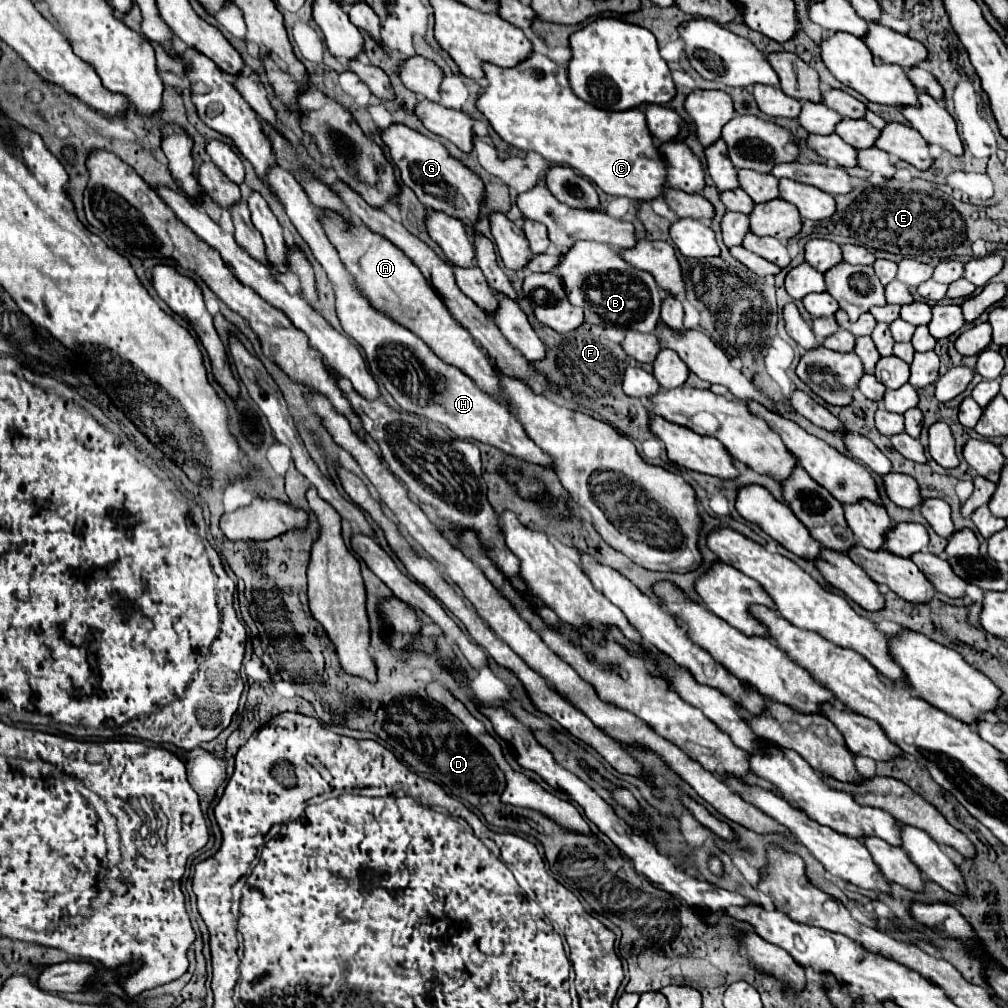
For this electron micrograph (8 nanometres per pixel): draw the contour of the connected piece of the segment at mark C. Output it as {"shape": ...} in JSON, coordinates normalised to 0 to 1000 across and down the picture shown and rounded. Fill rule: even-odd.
{"shape":[[[529,52],[525,60],[513,63],[511,67],[495,67],[485,63],[481,65],[481,75],[485,79],[485,85],[481,87],[481,93],[475,95],[473,107],[503,143],[517,149],[529,149],[549,163],[559,163],[574,169],[582,179],[592,183],[604,194],[620,194],[630,200],[644,200],[658,194],[658,188],[662,185],[662,165],[648,141],[640,111],[636,107],[612,113],[584,105],[568,93],[559,65],[547,62],[535,52]]]}

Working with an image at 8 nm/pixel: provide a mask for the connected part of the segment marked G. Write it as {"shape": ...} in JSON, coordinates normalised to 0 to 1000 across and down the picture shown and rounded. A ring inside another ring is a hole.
{"shape":[[[390,123],[388,127],[380,129],[378,135],[398,171],[398,179],[414,192],[416,200],[424,208],[439,210],[447,216],[457,218],[459,222],[471,222],[475,218],[475,210],[481,200],[481,185],[477,177],[459,161],[449,157],[436,139],[428,139],[398,123]]]}

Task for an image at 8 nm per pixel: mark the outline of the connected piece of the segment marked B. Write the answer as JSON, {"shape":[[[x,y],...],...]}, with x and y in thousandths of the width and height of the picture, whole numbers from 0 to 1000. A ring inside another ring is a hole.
{"shape":[[[572,240],[564,252],[557,254],[551,272],[559,276],[561,290],[570,304],[580,308],[580,319],[594,323],[610,323],[616,327],[632,327],[636,331],[648,329],[654,321],[654,308],[658,290],[644,270],[632,268],[618,258],[618,254],[604,242]]]}

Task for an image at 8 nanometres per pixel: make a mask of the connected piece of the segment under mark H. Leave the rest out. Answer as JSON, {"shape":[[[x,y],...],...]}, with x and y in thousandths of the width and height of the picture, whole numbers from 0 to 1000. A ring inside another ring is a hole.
{"shape":[[[271,165],[271,169],[267,169],[267,185],[277,194],[287,218],[291,220],[299,236],[307,242],[311,254],[330,280],[332,308],[340,323],[340,329],[360,345],[368,371],[384,385],[384,389],[400,407],[414,413],[422,413],[445,425],[457,437],[471,435],[473,438],[491,442],[501,450],[517,454],[525,460],[549,464],[549,454],[541,450],[535,442],[531,442],[531,438],[523,433],[523,429],[505,409],[503,403],[497,403],[485,391],[475,387],[471,379],[457,367],[441,361],[414,331],[410,331],[408,327],[404,327],[402,323],[368,304],[366,296],[352,282],[352,276],[342,268],[332,244],[326,240],[320,228],[314,208],[311,208],[311,202],[307,200],[299,185],[295,185],[295,179],[291,177],[291,173],[287,173],[287,169],[283,171],[279,165]]]}

